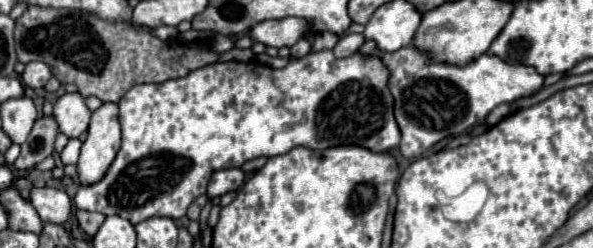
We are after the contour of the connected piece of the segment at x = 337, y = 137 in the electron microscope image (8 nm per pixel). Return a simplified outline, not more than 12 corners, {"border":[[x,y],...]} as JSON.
{"border":[[213,63],[119,101],[77,209],[181,219],[215,171],[391,151],[385,65]]}

